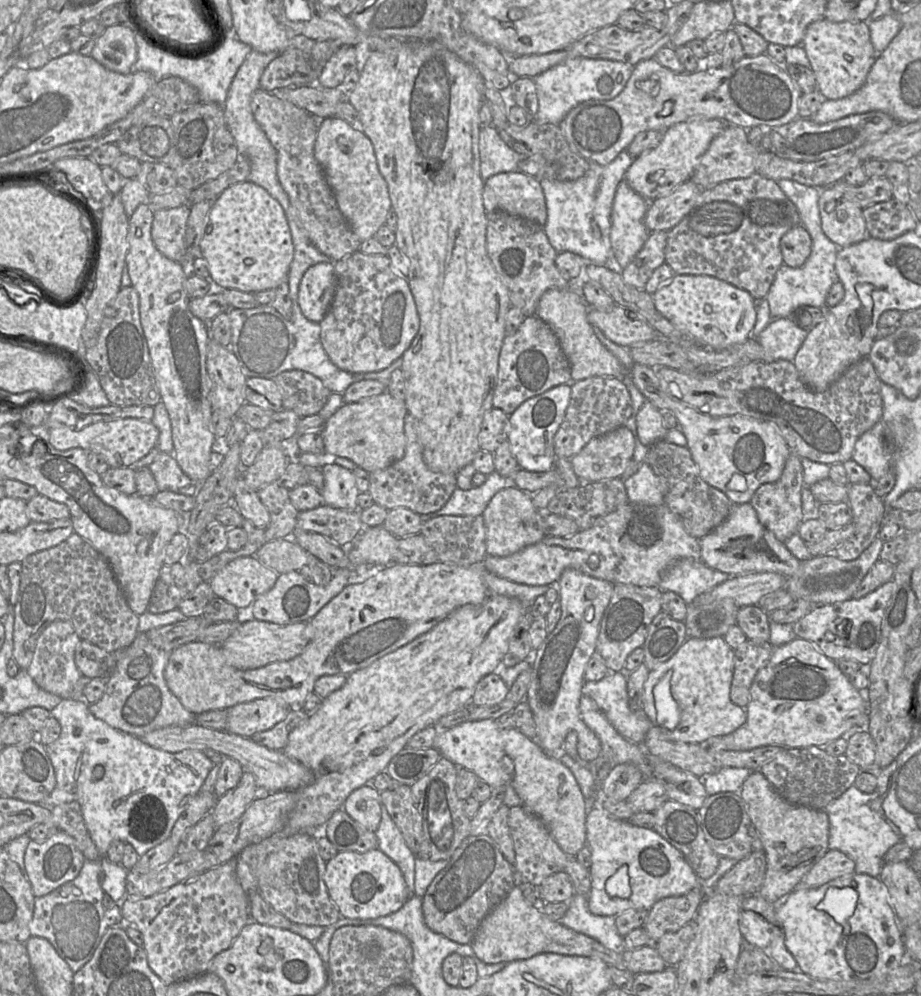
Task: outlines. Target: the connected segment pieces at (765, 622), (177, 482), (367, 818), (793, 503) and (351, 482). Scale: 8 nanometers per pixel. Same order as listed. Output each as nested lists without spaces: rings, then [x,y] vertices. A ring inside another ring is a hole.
[[[759,605],[740,607],[737,615],[737,625],[748,640],[768,642],[770,640],[770,613]]]
[[[160,452],[148,467],[155,478],[159,491],[178,493],[181,488],[193,483],[182,471],[173,453]]]
[[[369,784],[354,790],[342,809],[356,822],[375,832],[381,821],[381,806],[380,792]]]
[[[790,454],[779,480],[761,485],[754,493],[750,504],[755,509],[762,526],[772,532],[782,543],[798,532],[798,527],[804,521],[802,510],[802,489],[806,487],[803,481],[801,458]]]
[[[333,462],[324,463],[321,471],[324,477],[321,491],[323,504],[340,510],[356,511],[360,491],[353,472]]]

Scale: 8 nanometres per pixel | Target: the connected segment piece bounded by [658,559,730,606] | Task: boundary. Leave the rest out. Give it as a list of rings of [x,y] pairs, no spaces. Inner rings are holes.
[[[683,559],[666,570],[658,587],[662,592],[672,591],[678,594],[690,606],[697,596],[729,578],[727,573],[714,570],[702,561]]]

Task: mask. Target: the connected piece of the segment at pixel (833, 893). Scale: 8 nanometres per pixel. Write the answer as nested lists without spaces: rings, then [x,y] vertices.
[[[830,887],[816,908],[826,912],[837,923],[842,924],[853,914],[857,900],[858,893],[852,887]]]

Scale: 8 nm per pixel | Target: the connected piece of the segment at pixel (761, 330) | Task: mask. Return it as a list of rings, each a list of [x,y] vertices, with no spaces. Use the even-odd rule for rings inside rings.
[[[763,299],[757,302],[756,322],[750,338],[756,338],[757,342],[762,346],[763,362],[770,363],[778,360],[793,362],[809,331],[799,328],[787,317],[772,320],[767,300]]]

